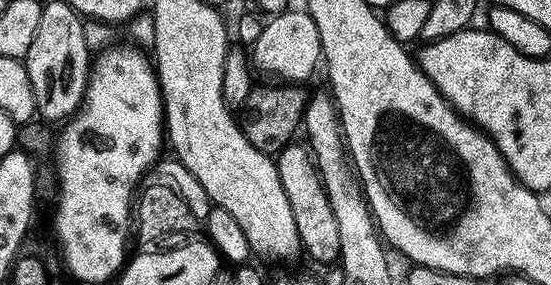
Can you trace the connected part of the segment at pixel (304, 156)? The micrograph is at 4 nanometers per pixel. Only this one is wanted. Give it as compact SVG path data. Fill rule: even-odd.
M296 143L285 147L277 157L282 186L285 187L286 198L289 199L290 210L293 211L295 222L305 253L324 267L336 264L340 259L341 235L340 224L337 223L333 207L324 191L322 176L318 172L312 154L306 146L299 147Z

